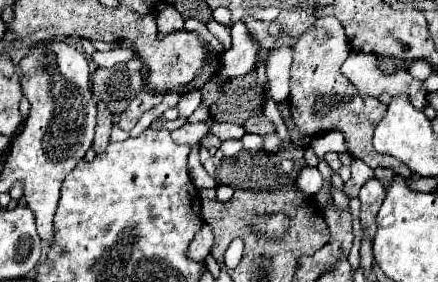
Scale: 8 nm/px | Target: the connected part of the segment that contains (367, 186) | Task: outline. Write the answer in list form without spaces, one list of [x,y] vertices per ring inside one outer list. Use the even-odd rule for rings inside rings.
[[[377,178],[367,180],[359,192],[359,200],[361,200],[361,216],[359,218],[371,238],[375,234],[375,214],[381,206],[383,198],[385,198],[385,188],[379,184]]]

